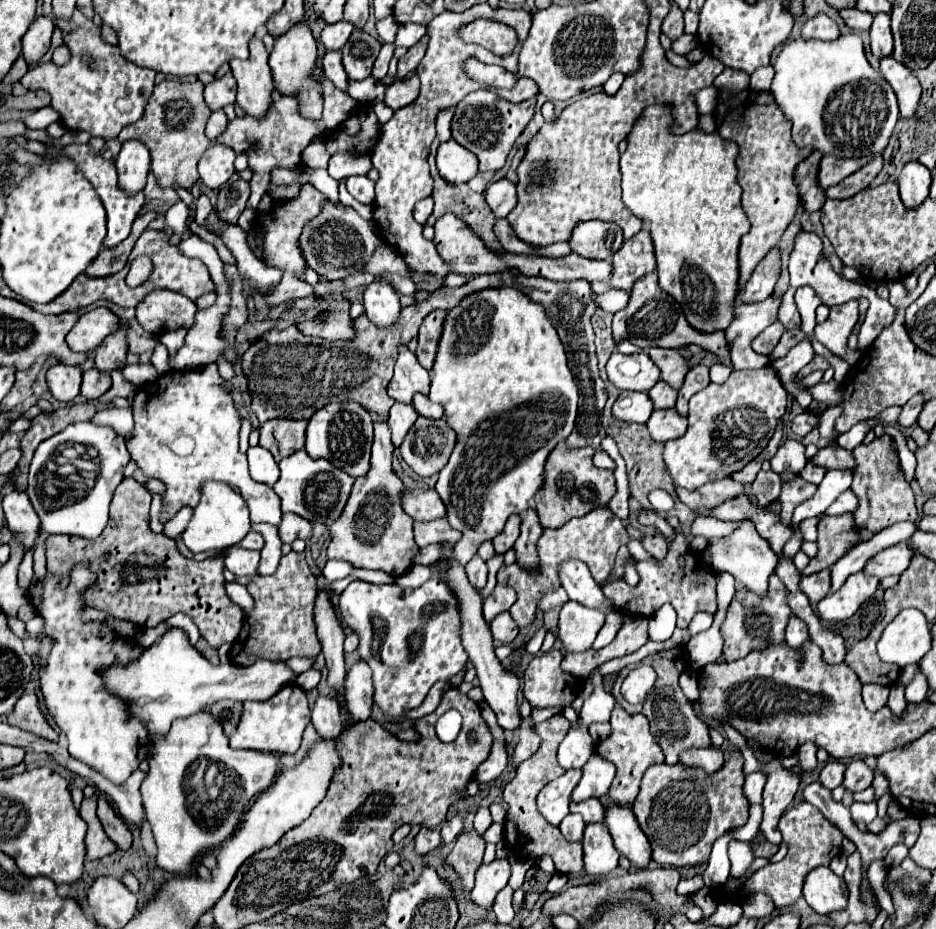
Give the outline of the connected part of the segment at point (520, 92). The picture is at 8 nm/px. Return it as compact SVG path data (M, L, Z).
M520 77L512 89L494 89L494 91L502 99L508 99L512 103L520 103L520 101L526 101L526 99L538 95L538 87L534 85L534 81L530 81L526 77Z

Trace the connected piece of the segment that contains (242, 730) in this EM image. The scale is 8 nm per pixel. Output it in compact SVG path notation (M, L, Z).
M288 685L280 689L280 693L268 701L246 701L244 703L244 713L240 717L236 731L230 737L230 747L294 755L296 749L300 747L302 733L308 721L310 721L310 709L308 709L306 693L298 685Z

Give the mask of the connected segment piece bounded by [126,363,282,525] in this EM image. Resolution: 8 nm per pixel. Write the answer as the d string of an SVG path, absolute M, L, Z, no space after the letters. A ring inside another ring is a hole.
M210 363L182 373L164 373L154 383L140 387L132 399L134 429L126 435L126 449L130 459L148 479L158 479L166 485L166 491L160 495L160 523L170 521L182 507L196 505L204 481L236 485L248 505L250 521L254 523L278 525L282 519L278 495L272 487L252 481L246 455L238 451L242 415L222 383L224 379L218 373L218 365ZM182 437L192 437L194 441L190 455L176 455L172 451L172 445Z

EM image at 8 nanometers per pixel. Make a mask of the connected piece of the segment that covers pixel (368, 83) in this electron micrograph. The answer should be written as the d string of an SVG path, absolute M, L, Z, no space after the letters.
M368 77L364 81L348 81L346 93L364 105L374 105L384 99L384 91L386 87L380 81L376 81L374 77Z

